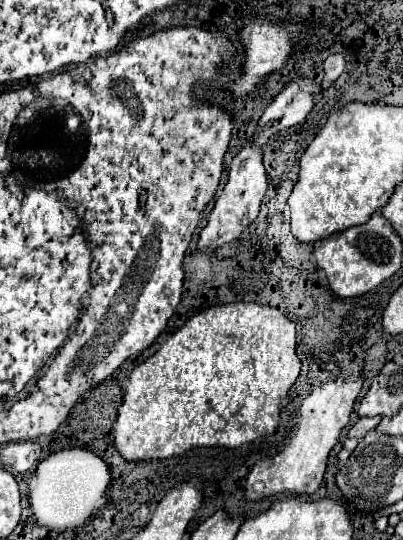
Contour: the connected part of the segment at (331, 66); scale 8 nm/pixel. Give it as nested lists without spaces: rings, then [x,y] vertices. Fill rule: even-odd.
[[[332,54],[324,60],[324,80],[322,80],[322,88],[328,88],[344,70],[344,56],[340,54]]]

